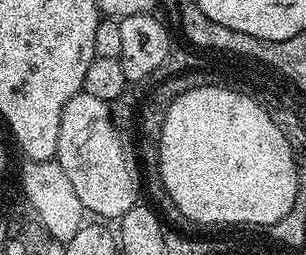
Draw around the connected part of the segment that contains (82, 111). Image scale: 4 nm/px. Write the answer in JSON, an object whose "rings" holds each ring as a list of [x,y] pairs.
{"rings":[[[81,91],[70,99],[70,103],[66,103],[62,111],[62,123],[58,127],[58,147],[54,160],[66,171],[75,194],[81,200],[81,207],[89,214],[97,213],[100,217],[118,219],[138,203],[139,197],[136,196],[141,196],[142,181],[138,176],[138,169],[136,171],[128,162],[128,149],[120,137],[123,137],[121,130],[116,129],[111,119],[109,102],[94,99],[94,95]]]}

